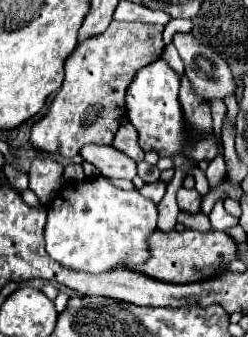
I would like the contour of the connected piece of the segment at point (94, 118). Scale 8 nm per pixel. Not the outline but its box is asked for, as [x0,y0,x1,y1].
[31,22,161,158]

